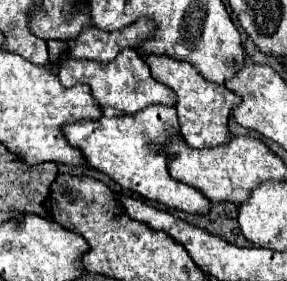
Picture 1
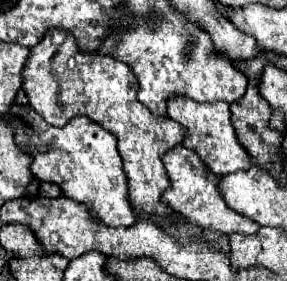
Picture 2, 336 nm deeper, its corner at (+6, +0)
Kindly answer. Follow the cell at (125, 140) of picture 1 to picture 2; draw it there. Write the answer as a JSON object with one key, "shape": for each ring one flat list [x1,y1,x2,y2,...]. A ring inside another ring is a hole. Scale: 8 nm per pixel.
{"shape":[[177,144,169,152,165,152,163,164,165,164,167,176,171,180,171,186,163,192,163,202,173,212,179,212,191,224,199,224,201,228,219,230,223,234,233,234,233,232,253,234,253,232,257,232,257,228,259,228,257,222,253,222,251,218,245,218,245,216,237,214,235,210,231,210,225,204,225,200,221,198,221,194,217,190,219,176,213,174,213,172,209,172,209,168,203,164,203,160,193,150]]}

